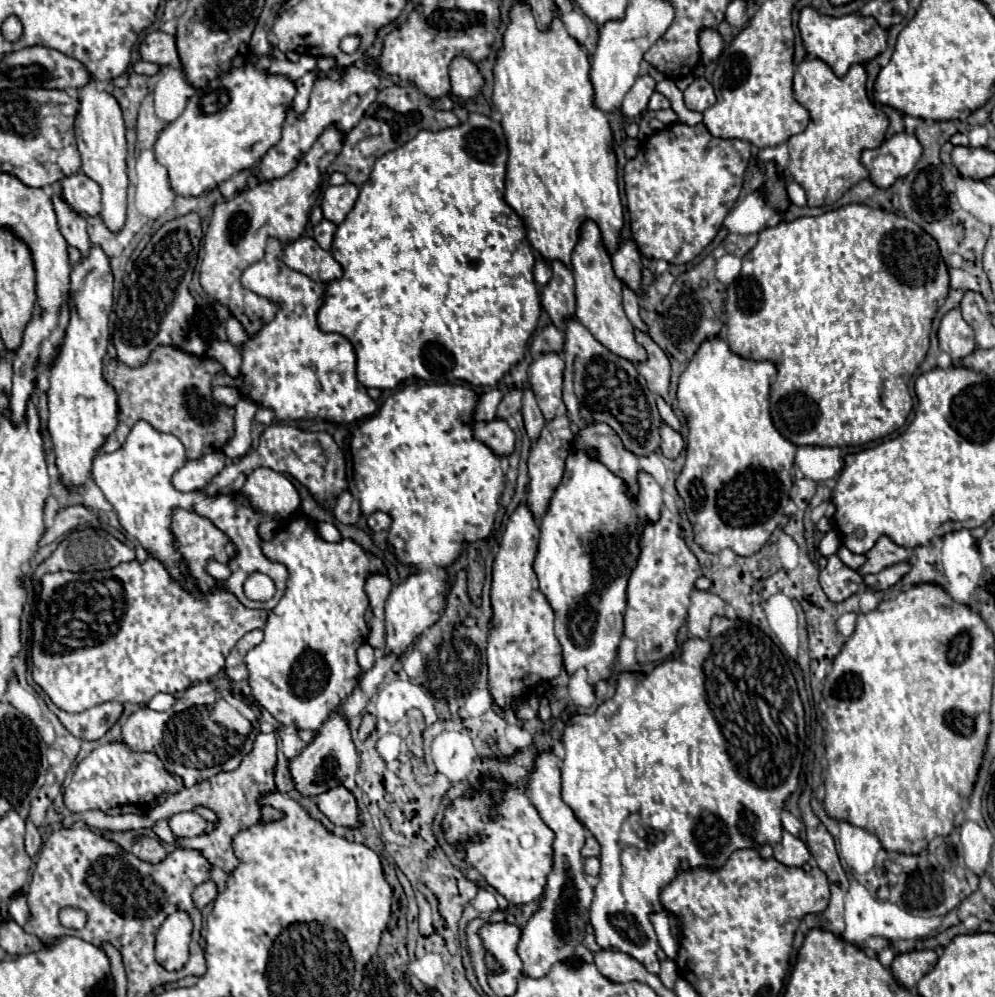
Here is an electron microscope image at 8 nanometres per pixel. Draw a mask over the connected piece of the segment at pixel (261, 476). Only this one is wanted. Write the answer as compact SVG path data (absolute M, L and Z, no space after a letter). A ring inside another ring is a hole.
M256 469L244 483L242 493L254 509L264 509L264 515L288 519L296 513L300 499L292 481L272 469Z

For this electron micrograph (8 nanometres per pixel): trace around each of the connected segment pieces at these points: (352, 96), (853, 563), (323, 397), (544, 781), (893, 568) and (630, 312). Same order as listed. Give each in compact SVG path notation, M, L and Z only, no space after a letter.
M352 65L350 69L346 69L342 73L340 79L328 79L328 77L318 79L314 83L314 89L310 95L310 107L304 113L304 117L298 119L294 115L294 111L288 111L288 117L286 117L286 123L282 129L282 139L264 155L262 163L260 163L261 179L268 181L290 173L298 165L302 155L305 155L314 145L314 141L320 137L324 127L328 127L330 123L338 123L338 129L344 133L348 129L352 129L360 121L360 117L364 115L368 105L376 99L378 89L380 89L380 77L370 67Z
M844 545L838 549L836 555L838 555L838 557L844 561L844 565L848 565L850 569L858 569L858 567L864 563L864 555L856 555L856 553L848 551Z
M268 241L262 261L250 265L242 273L242 285L262 297L282 305L274 321L264 325L248 345L244 345L244 363L240 377L216 377L214 385L236 385L258 407L268 407L280 421L326 419L332 423L356 423L376 411L376 403L368 397L366 387L356 379L356 353L352 343L318 327L318 311L324 303L326 285L316 283L304 273L284 263L280 241Z
M542 753L536 759L536 769L528 783L528 797L536 811L540 813L542 821L554 831L554 865L552 873L548 875L548 883L544 887L544 895L540 899L538 911L528 919L522 929L522 937L518 943L518 953L524 963L524 975L540 979L544 977L550 967L558 961L568 961L574 957L574 949L586 937L586 927L590 923L590 905L594 899L594 889L586 881L584 863L580 849L584 847L586 829L576 819L572 809L560 797L560 769L558 759L554 753Z
M896 563L896 565L890 565L886 569L882 569L880 573L874 573L874 575L866 575L864 577L864 583L874 589L874 591L884 591L888 587L892 587L894 583L898 583L906 573L910 571L910 563Z
M624 287L622 291L624 291L624 311L626 311L630 323L634 325L634 329L638 329L642 333L648 333L648 325L640 319L640 305L638 305L640 299L628 287Z

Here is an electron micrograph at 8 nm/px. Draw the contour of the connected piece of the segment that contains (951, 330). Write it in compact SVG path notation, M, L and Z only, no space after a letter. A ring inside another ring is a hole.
M950 309L938 329L940 349L946 351L952 359L962 359L976 349L974 329L964 321L960 309Z

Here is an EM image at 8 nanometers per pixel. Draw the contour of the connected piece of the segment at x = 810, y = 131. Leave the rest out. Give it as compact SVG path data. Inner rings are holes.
M816 57L804 59L796 67L794 75L794 97L800 105L804 105L810 111L810 123L806 131L800 135L794 135L788 139L788 149L790 149L790 173L794 181L806 191L808 197L808 207L826 207L834 205L850 187L860 183L862 179L868 179L868 171L860 161L862 151L880 147L888 129L888 117L880 107L876 107L866 93L866 71L862 65L852 65L850 71L844 77L834 75L834 71Z

